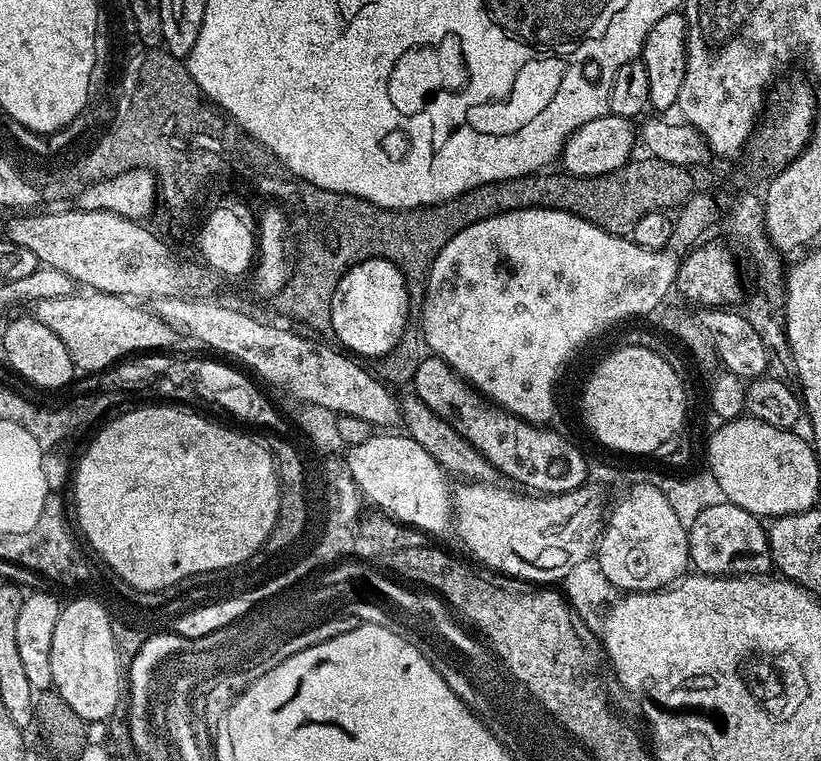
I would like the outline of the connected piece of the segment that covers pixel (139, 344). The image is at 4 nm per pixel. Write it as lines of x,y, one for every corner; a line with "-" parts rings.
80,290
68,297
35,301
34,315
46,330
58,334
62,346
66,346
70,354
73,369
84,374
103,373
133,354
168,350
178,340
176,333
154,311
136,304
139,303
123,296

